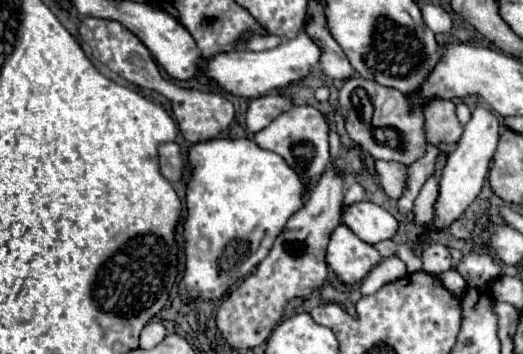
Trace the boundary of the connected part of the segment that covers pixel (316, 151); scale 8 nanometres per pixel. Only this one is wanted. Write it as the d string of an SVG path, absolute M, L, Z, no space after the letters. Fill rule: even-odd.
M297 105L291 111L279 115L269 127L259 131L255 135L255 143L267 151L273 151L285 159L285 163L303 179L305 185L305 197L311 195L315 183L323 175L325 167L329 165L329 143L327 143L327 123L319 109Z

